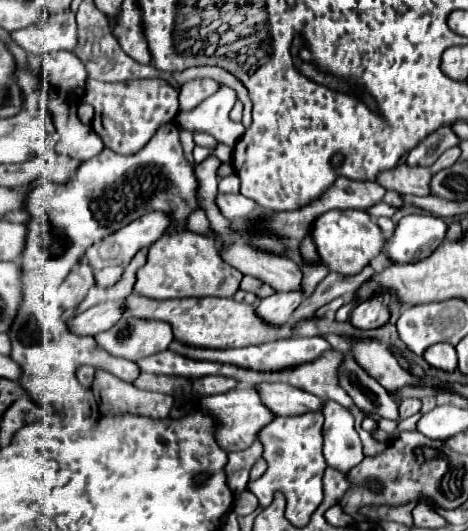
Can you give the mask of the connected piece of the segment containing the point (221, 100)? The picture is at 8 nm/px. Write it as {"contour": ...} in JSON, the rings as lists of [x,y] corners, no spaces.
{"contour":[[[220,86],[214,96],[204,102],[204,108],[192,110],[190,132],[208,132],[218,142],[226,146],[234,146],[238,138],[244,134],[244,126],[230,120],[230,110],[234,108],[238,96],[230,86]]]}

